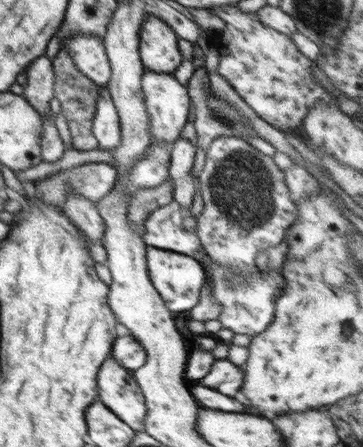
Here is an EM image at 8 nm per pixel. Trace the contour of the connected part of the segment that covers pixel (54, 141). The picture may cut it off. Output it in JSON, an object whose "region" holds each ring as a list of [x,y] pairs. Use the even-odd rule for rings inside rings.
{"region":[[[51,98],[49,102],[49,114],[42,116],[43,121],[43,138],[41,138],[41,157],[42,161],[53,163],[61,159],[63,153],[66,151],[66,146],[63,145],[57,127],[55,126],[55,119],[59,113],[62,113],[61,103],[56,98]]]}

